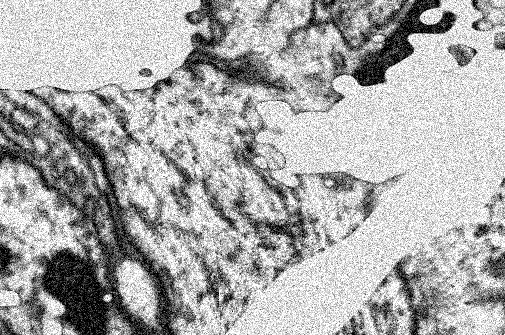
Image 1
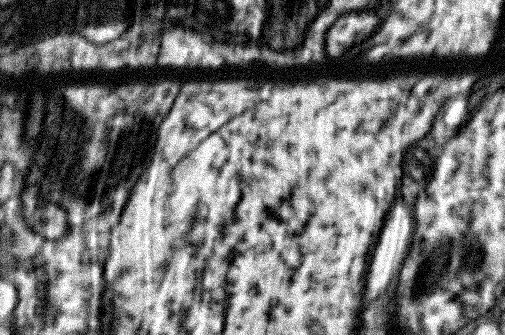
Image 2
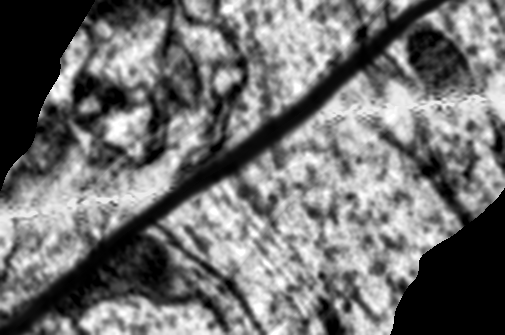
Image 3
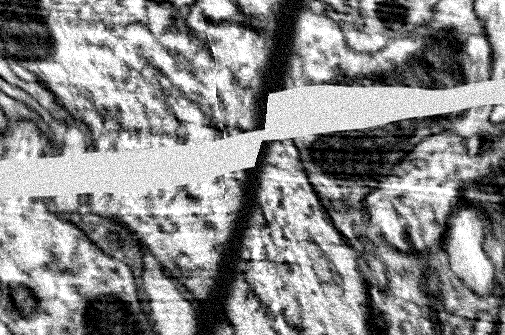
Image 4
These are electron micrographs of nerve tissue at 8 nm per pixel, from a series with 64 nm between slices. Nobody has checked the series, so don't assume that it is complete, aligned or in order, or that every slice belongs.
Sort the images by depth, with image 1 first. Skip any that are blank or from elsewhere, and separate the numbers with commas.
1, 3, 4, 2

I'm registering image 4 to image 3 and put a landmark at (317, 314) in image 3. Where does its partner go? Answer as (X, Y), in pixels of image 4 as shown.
(313, 304)

